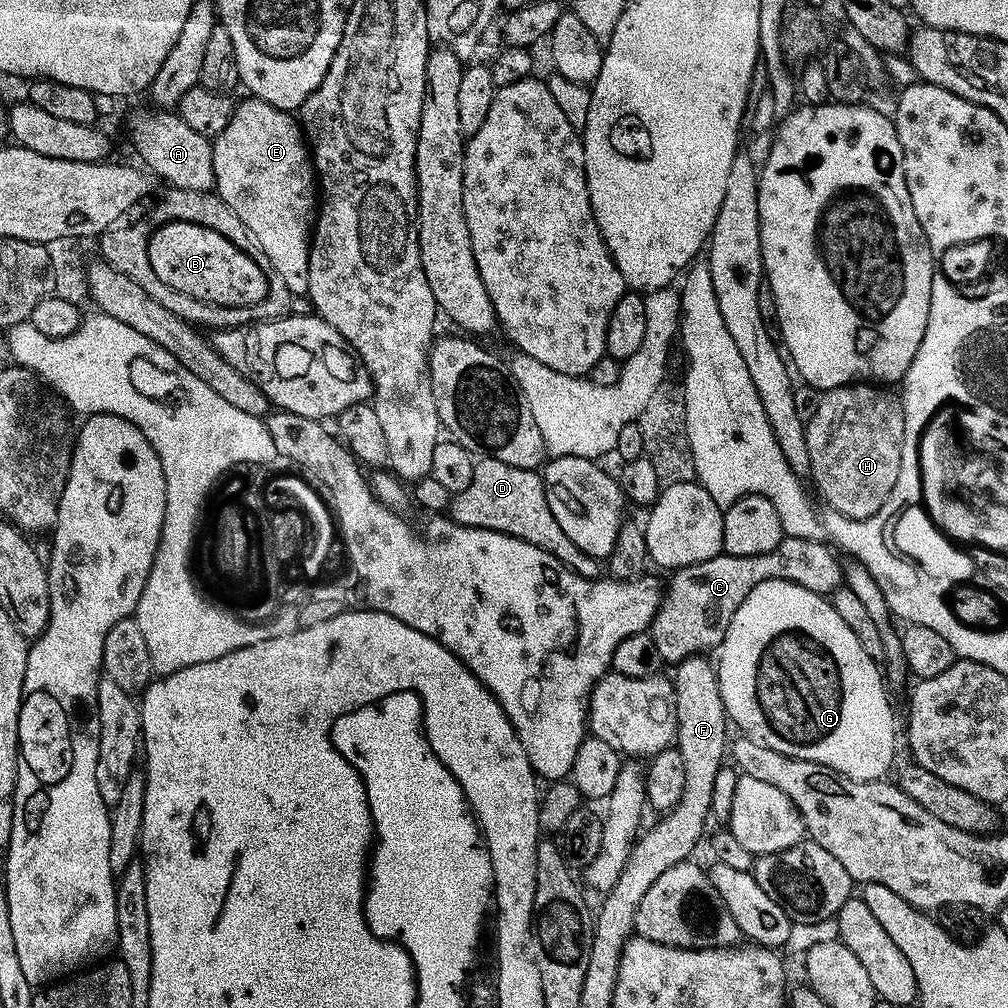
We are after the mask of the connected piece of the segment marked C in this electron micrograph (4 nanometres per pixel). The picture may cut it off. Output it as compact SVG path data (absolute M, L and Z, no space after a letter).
M785 536L774 550L758 556L729 556L721 554L701 564L678 568L671 573L672 581L666 584L664 599L652 620L650 635L658 646L661 661L675 666L681 660L697 654L708 654L719 649L726 638L734 610L742 606L746 594L767 580L794 582L806 590L827 597L842 584L841 557L823 539Z

